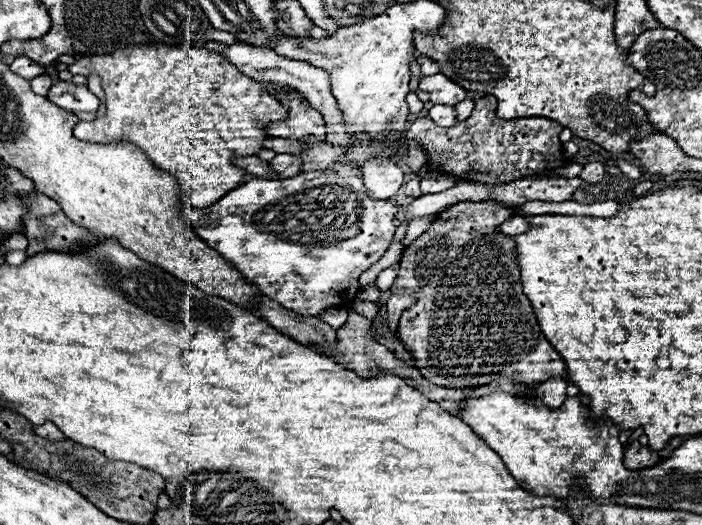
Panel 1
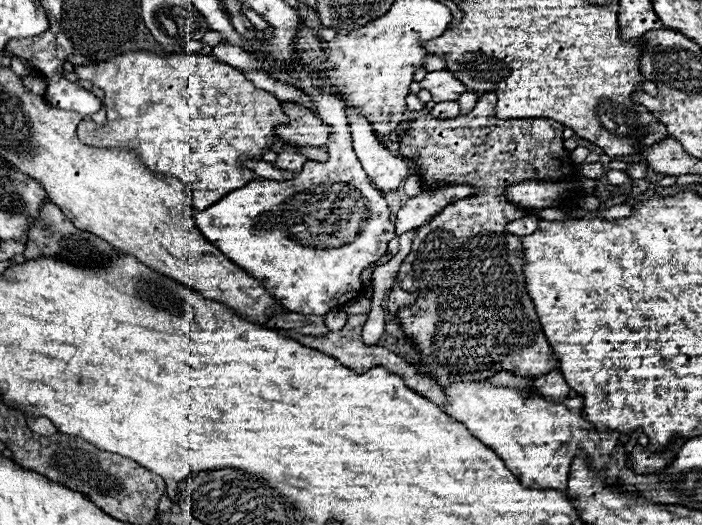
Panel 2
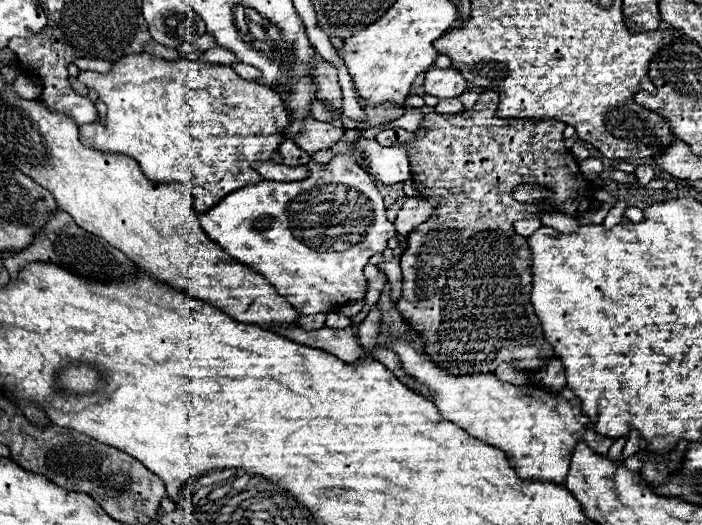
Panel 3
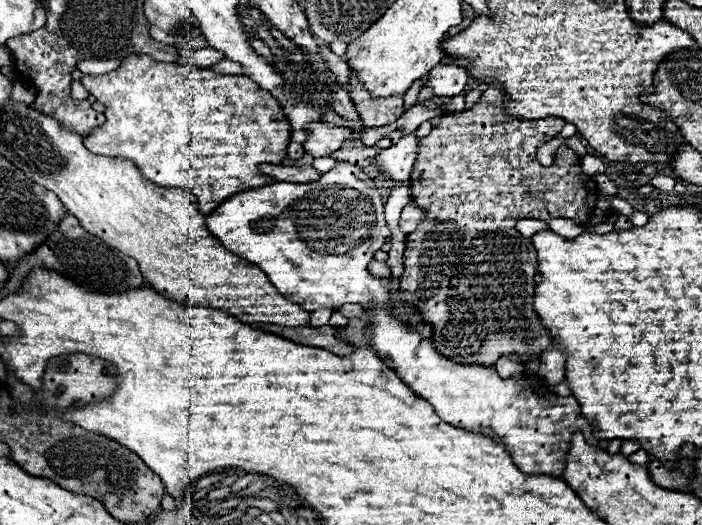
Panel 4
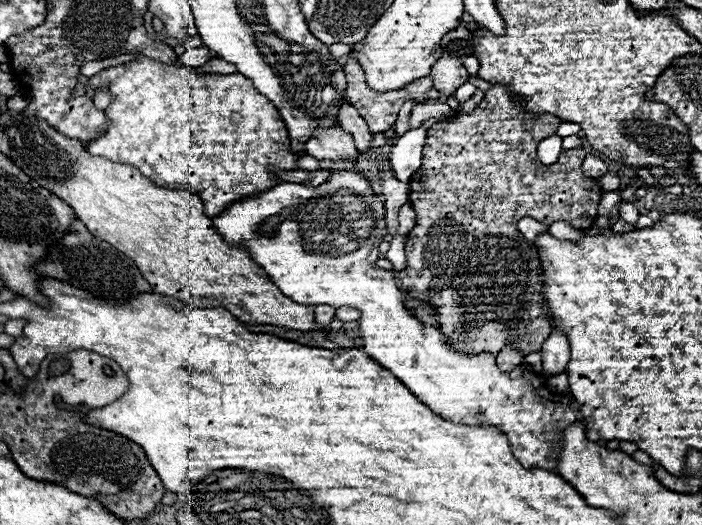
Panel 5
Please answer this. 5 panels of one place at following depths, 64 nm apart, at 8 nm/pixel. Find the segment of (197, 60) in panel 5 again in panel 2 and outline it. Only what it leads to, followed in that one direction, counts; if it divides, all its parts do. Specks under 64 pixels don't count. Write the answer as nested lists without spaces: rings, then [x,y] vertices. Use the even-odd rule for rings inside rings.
[[[218,44],[212,50],[212,56],[236,70],[262,70],[278,82],[300,88],[310,96],[316,114],[332,126],[334,136],[326,142],[330,152],[328,162],[322,164],[310,160],[292,180],[278,182],[254,178],[250,184],[218,200],[212,208],[198,212],[190,206],[188,210],[196,228],[234,264],[260,280],[290,312],[326,314],[334,304],[354,300],[364,288],[360,280],[362,270],[386,254],[386,246],[396,234],[386,200],[370,186],[368,176],[352,150],[344,102],[320,88],[320,76],[310,64],[282,66],[274,64],[272,58],[262,64],[258,56],[232,44]],[[348,238],[354,240],[348,242]]]

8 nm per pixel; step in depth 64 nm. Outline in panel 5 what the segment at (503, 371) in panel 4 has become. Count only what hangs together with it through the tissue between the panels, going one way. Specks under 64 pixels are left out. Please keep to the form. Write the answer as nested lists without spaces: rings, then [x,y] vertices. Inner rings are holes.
[[[506,346],[506,348],[498,354],[496,362],[498,362],[498,366],[500,366],[504,372],[510,372],[510,370],[514,370],[516,366],[522,364],[522,358],[524,358],[524,356],[522,356],[516,348]]]

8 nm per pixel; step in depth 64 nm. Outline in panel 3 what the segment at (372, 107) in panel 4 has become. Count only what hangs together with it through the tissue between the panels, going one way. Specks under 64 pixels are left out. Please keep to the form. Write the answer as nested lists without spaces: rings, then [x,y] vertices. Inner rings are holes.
[[[384,104],[384,106],[376,106],[376,108],[364,108],[364,112],[366,112],[368,124],[378,126],[378,124],[384,124],[388,120],[400,118],[404,114],[404,108],[402,106],[394,108],[394,104]]]

